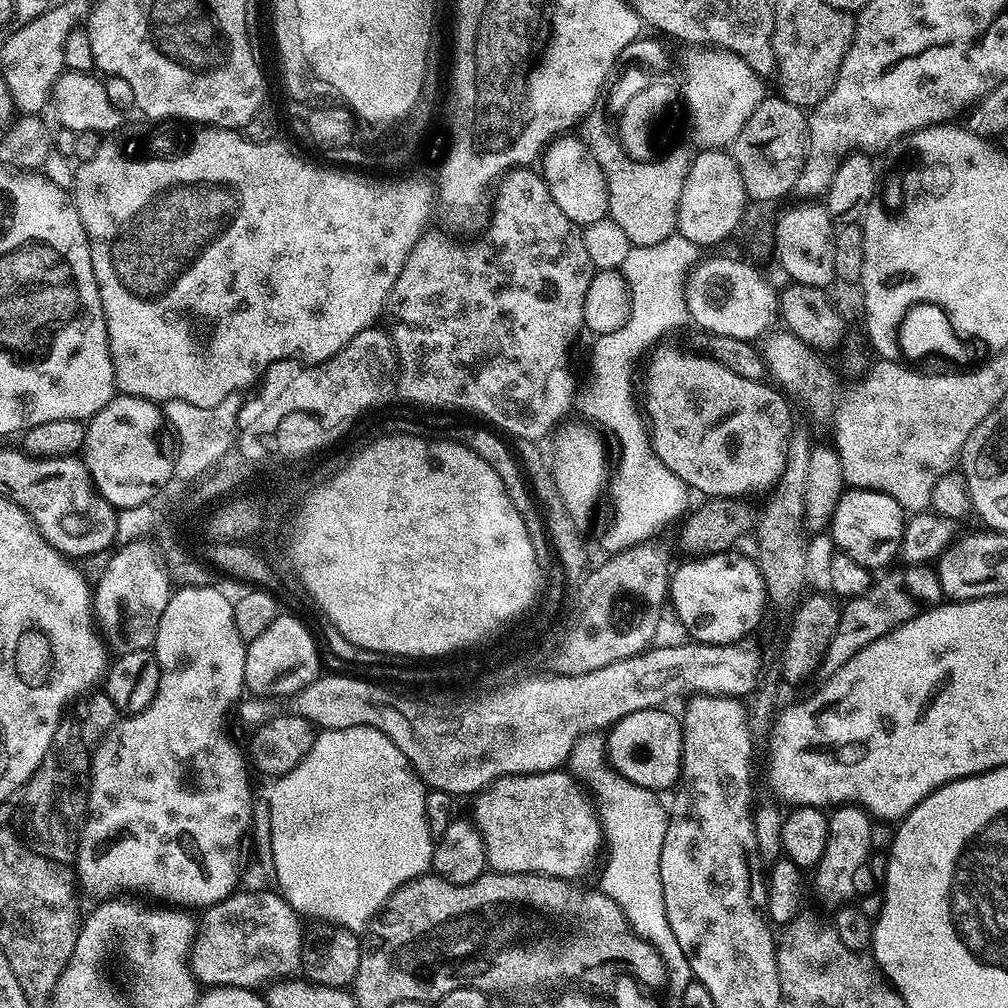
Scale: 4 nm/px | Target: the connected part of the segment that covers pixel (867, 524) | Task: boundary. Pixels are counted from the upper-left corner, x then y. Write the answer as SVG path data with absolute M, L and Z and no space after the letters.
M848 488L833 512L830 533L843 555L869 570L884 570L895 565L901 555L905 523L904 507L894 502L894 498L869 488Z

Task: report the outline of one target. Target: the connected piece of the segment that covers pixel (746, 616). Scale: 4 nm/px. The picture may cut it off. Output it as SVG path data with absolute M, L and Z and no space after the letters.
M740 550L719 552L713 556L687 559L680 569L670 576L670 608L676 611L680 624L698 644L739 644L760 624L764 607L770 604L763 574L757 561L750 555L743 556Z

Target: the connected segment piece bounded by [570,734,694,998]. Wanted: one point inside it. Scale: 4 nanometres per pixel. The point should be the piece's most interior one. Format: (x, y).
(633, 820)

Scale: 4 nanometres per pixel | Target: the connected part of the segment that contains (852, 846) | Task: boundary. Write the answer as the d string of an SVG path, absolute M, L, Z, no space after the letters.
M839 805L838 807L835 807L832 811L831 814L829 815L828 819L828 834L827 834L827 844L826 844L826 850L823 851L823 856L820 859L819 863L817 864L813 875L814 876L814 886L817 890L817 892L822 895L822 896L836 896L838 898L848 898L844 900L850 900L852 896L856 894L860 894L863 892L864 888L860 884L856 884L855 880L858 876L858 874L863 870L863 872L867 869L867 866L869 865L869 862L871 861L872 858L872 853L873 853L873 847L871 844L871 828L873 826L873 819L868 815L867 812L863 808L859 808L856 805Z

